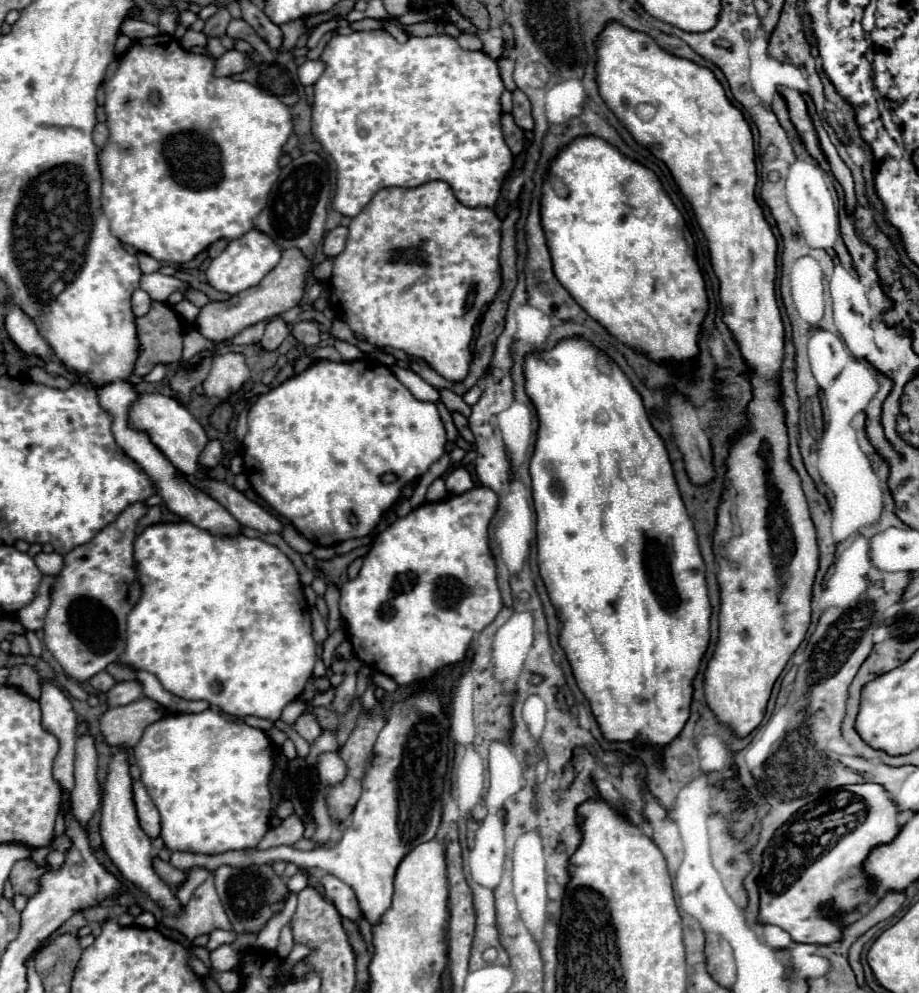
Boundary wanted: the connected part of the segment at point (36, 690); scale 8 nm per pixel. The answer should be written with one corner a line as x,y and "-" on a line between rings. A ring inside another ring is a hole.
14,665
10,669
8,685
18,687
22,693
30,695
32,699
40,697
40,677
38,677
38,671
30,665

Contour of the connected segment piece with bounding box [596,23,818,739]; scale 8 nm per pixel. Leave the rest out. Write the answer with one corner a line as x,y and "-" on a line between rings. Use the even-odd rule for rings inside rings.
610,23
600,39
598,39
598,65
596,65
596,71
598,71
598,87
600,87
600,95
602,99
606,101
606,105
612,109
612,113
624,123
624,127
632,133
632,137
636,139
636,143
640,143
642,147
646,147
656,159
664,161
666,167
670,169
676,185
680,187
682,195
690,201
692,209
694,209
694,215
696,215
696,221
700,225
700,229
704,231
706,239
708,239
708,249
710,249
710,259
712,259
712,269
714,273
718,275
720,279
720,303
722,303
722,309
724,309
724,323
730,327
730,331
734,333
738,345
740,345
740,351
742,351
742,357
748,361
750,369
752,369
752,393
754,393
754,399
750,401
748,405
748,417
750,417
750,431
744,433
738,441
732,443
732,449
730,449
730,457
728,457
728,473
726,473
726,497
724,499
730,499
730,501
722,501
720,509
718,509
718,525
716,525
716,535
714,535
714,555
716,555
716,563
718,563
718,583
720,583
720,599
722,599
722,605
720,605
720,639
718,639
718,645
716,645
716,651
714,651
714,657
710,659
708,667
706,667
706,673
704,673
704,693
706,693
706,703
708,707
712,709
712,713
716,715
716,719
720,723
724,723
738,739
744,739
748,737
764,719
764,711
768,707
768,701
770,701
770,695
772,695
772,689
774,689
774,683
776,679
780,677
780,673
784,671
788,659
794,655
794,651
798,649
798,645
804,641
806,637
806,631
810,627
810,617
812,617
812,585
814,585
814,577
816,577
816,571
818,571
818,545
816,545
816,531
814,531
814,525
812,525
812,519
810,519
810,513
808,513
808,503
806,503
806,497
802,493
802,487
800,487
800,477
796,475
796,471
790,467
790,461
788,461
788,435
786,435
786,425
784,425
784,411
778,403
778,373
780,373
780,365
782,365
782,351
784,351
784,325
782,325
782,317
780,317
780,309
778,309
778,303
776,303
776,289
774,289
774,281
776,281
776,249
778,249
778,243
776,243
776,237
764,217
764,211
762,207
758,205
756,201
756,163
754,163
754,139
752,139
752,131
750,131
750,125
746,123
742,111
738,107
734,107
720,81
716,79
716,75
706,69
706,67
700,67
696,65
694,61
688,61
688,59
680,59
680,57
674,57
666,51
662,51
652,37
648,37
646,33
638,33
638,31
632,31
632,29
626,29
622,27
620,23
-
642,103
650,103
652,107
656,107
656,113
652,119
644,121
638,113
636,113
636,107
642,105
-
732,519
738,521
738,535
732,537

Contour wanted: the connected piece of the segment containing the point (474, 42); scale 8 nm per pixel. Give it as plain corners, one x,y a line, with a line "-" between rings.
464,33
458,37
458,45
466,51
482,51
482,41
478,37
470,37

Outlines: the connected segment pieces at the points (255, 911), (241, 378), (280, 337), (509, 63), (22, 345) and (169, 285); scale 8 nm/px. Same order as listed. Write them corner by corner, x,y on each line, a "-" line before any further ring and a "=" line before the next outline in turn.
270,863
264,865
248,865
248,867
232,867
232,865
220,865
212,871
216,891
220,895
220,901
226,909
226,915
234,927
236,933
260,933
266,923
278,915
272,907
288,897
286,881
274,871
=
238,353
218,355
212,363
210,375
202,383
204,397
228,399
234,393
234,389
240,389
244,385
248,377
250,377
250,371
242,355
=
274,321
274,323
270,323
270,325
266,327
264,337
260,339
260,343
262,343
262,347
264,347
266,351
276,351
276,349
280,347
280,343
288,337
288,333
290,333
290,329
288,329
286,323
=
500,59
498,61
498,67
500,67
500,75
502,75
502,81
506,85
508,91
514,91
516,89
516,83
512,81
512,71
514,71
514,61
512,59
=
8,305
6,331
8,331
10,339
18,345
18,349
22,349
26,355
36,355
42,361
48,359
50,347
36,333
36,327
32,325
32,321
28,321
28,317
24,317
24,313
20,313
20,309
16,309
16,305
=
162,273
142,275
140,287
152,297
152,301
158,301
158,303
166,303
174,291
180,291
184,295
190,289
186,281
180,281
172,275
162,275

